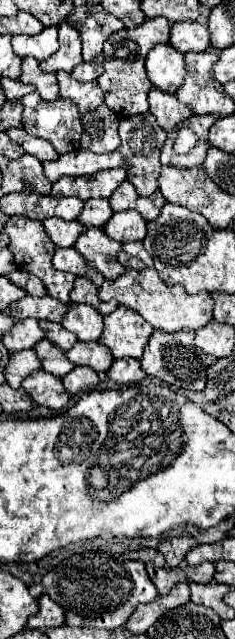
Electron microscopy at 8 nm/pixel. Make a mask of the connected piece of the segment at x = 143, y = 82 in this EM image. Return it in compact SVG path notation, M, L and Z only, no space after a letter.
M164 17L146 19L142 25L132 29L122 29L106 39L104 43L104 73L98 77L98 85L104 91L104 103L116 111L120 117L132 117L138 113L148 111L148 91L152 89L152 83L146 75L146 55L150 49L154 49L158 43L168 43L170 39L170 23Z

